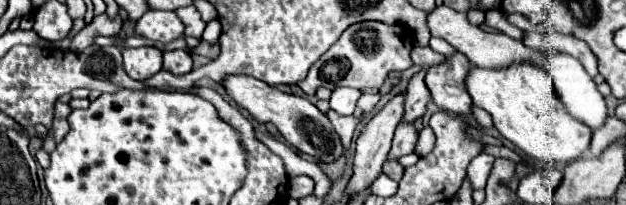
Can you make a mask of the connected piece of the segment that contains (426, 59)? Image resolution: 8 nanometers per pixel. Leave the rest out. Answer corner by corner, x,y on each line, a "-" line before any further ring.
413,47
411,49
411,59
413,59
415,65
423,65
423,67
431,67
431,65
437,65
437,63
445,61
443,55
435,53
429,47

